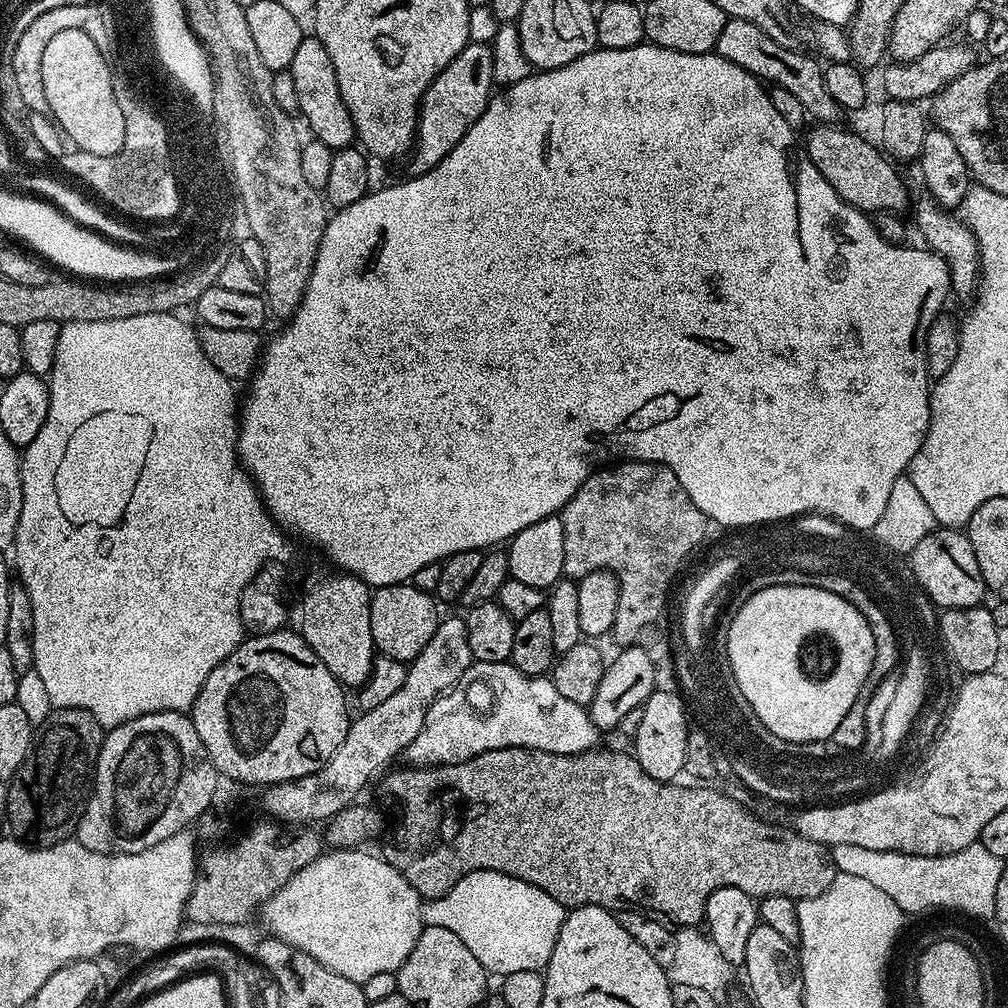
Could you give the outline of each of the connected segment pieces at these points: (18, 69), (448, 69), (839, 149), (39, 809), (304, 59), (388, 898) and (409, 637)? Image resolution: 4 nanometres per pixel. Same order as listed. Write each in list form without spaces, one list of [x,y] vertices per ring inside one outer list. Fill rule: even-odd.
[[[84,2],[80,6],[63,6],[41,13],[24,32],[22,37],[18,40],[16,50],[13,54],[11,62],[11,70],[14,72],[14,77],[17,81],[17,87],[21,97],[27,106],[29,113],[49,115],[49,103],[46,102],[46,92],[43,89],[42,81],[42,53],[46,50],[46,45],[54,38],[55,34],[60,34],[65,30],[76,30],[87,34],[94,40],[94,46],[97,46],[101,51],[102,56],[106,59],[109,57],[108,53],[108,37],[106,31],[105,11],[101,7],[92,2]],[[74,14],[74,16],[72,16]],[[60,18],[70,18],[68,26],[56,26],[54,30],[54,22],[60,22]]]
[[[469,42],[464,49],[430,82],[430,86],[420,99],[420,111],[414,137],[414,151],[411,153],[412,161],[409,162],[409,173],[420,176],[429,172],[478,122],[478,118],[486,110],[490,97],[494,92],[494,54],[491,43],[476,44]]]
[[[817,123],[816,128],[809,127],[808,149],[806,155],[809,160],[814,162],[814,166],[826,178],[826,182],[831,188],[843,198],[850,206],[854,206],[860,212],[875,214],[877,212],[894,212],[897,214],[907,213],[909,211],[910,200],[908,204],[908,188],[904,185],[904,180],[900,177],[900,172],[895,168],[897,165],[877,146],[870,142],[863,141],[848,126],[837,126],[834,124]]]
[[[57,708],[49,711],[44,725],[39,725],[34,743],[26,762],[14,777],[17,788],[8,796],[8,824],[13,828],[15,839],[38,848],[62,844],[75,833],[78,822],[88,805],[90,781],[96,770],[96,759],[104,741],[106,730],[94,718],[92,712],[81,708]]]
[[[308,34],[302,42],[298,42],[298,50],[294,53],[294,62],[286,70],[294,74],[294,87],[298,93],[299,115],[304,116],[308,128],[315,139],[326,142],[332,149],[347,148],[356,140],[354,122],[350,118],[350,110],[346,110],[346,102],[342,102],[342,90],[338,90],[338,74],[334,74],[334,62],[330,62],[330,54],[326,54],[326,46]]]
[[[342,848],[322,854],[314,862],[310,862],[298,874],[282,886],[264,903],[262,917],[271,935],[277,940],[286,942],[322,962],[334,974],[342,974],[342,978],[350,978],[350,982],[363,985],[366,978],[383,972],[397,972],[406,962],[410,950],[414,950],[414,942],[418,942],[418,934],[426,927],[422,911],[422,897],[406,882],[399,868],[390,866],[383,855],[371,856],[368,850]]]
[[[411,582],[391,584],[385,588],[375,589],[370,602],[370,634],[376,643],[377,653],[405,662],[418,658],[418,654],[422,654],[422,649],[426,647],[426,642],[434,638],[434,630],[442,619],[441,613],[436,613],[436,607],[438,604],[433,593],[418,590]]]

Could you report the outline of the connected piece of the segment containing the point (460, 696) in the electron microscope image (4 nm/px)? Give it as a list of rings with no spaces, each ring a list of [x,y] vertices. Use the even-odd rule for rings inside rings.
[[[511,662],[503,664],[473,663],[462,674],[455,686],[428,707],[426,722],[418,730],[418,738],[406,746],[402,754],[409,765],[418,768],[432,768],[436,764],[457,764],[466,762],[483,752],[499,748],[533,748],[550,754],[573,756],[579,752],[590,752],[597,747],[598,730],[592,725],[587,707],[570,702],[554,686],[548,676],[527,676],[517,670]]]

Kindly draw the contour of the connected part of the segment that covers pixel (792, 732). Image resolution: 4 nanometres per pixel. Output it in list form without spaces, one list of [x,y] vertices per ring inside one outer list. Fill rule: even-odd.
[[[798,585],[770,586],[766,590],[758,590],[754,594],[754,598],[739,605],[735,611],[736,617],[733,618],[732,625],[728,628],[728,640],[726,639],[728,661],[734,670],[738,690],[742,690],[742,694],[746,694],[746,702],[750,702],[750,706],[754,706],[754,714],[758,714],[758,718],[762,718],[762,726],[766,726],[766,730],[770,730],[770,734],[778,734],[778,738],[789,740],[795,744],[831,741],[838,722],[842,722],[842,718],[846,714],[846,710],[850,710],[854,698],[858,698],[858,690],[862,690],[862,682],[866,682],[866,674],[870,674],[870,666],[874,662],[874,634],[870,630],[866,618],[862,618],[862,614],[858,614],[856,607],[850,602],[846,602],[846,598],[842,598],[838,594],[830,594],[830,590]]]

